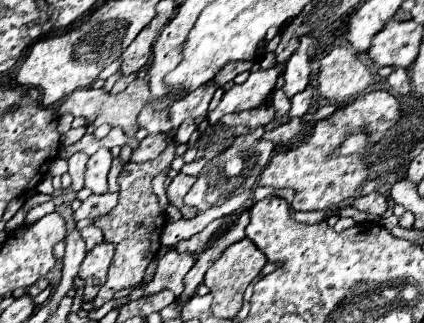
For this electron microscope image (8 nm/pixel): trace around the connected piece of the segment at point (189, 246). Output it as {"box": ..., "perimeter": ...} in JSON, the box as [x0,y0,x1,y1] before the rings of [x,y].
{"box":[175,217,227,255],"perimeter":[[[227,217],[213,221],[203,233],[199,233],[197,237],[191,237],[191,239],[187,239],[187,241],[181,241],[175,249],[181,251],[181,253],[189,251],[189,253],[193,253],[193,255],[199,255],[199,253],[209,245],[209,239],[211,239],[217,231],[221,231],[221,225],[223,225],[223,223],[227,223]]]}

